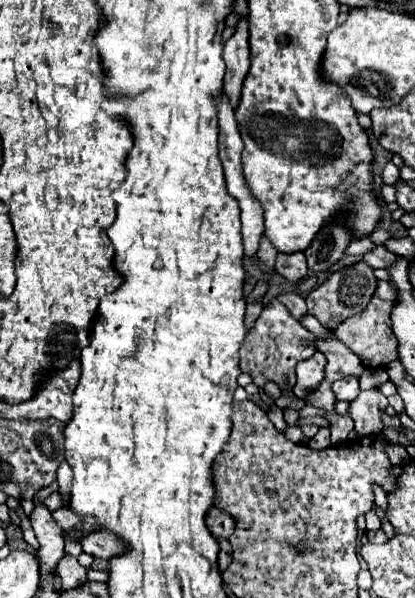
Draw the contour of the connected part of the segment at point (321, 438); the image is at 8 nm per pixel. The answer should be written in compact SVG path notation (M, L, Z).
M319 427L317 435L313 439L309 439L309 445L313 449L325 449L327 445L331 445L329 437L331 437L331 427Z

